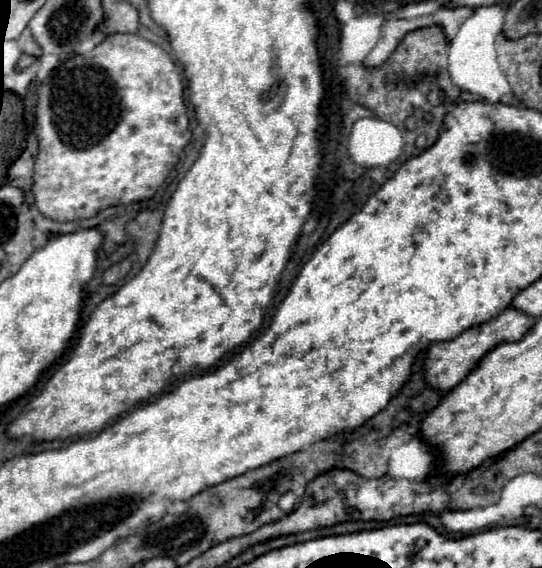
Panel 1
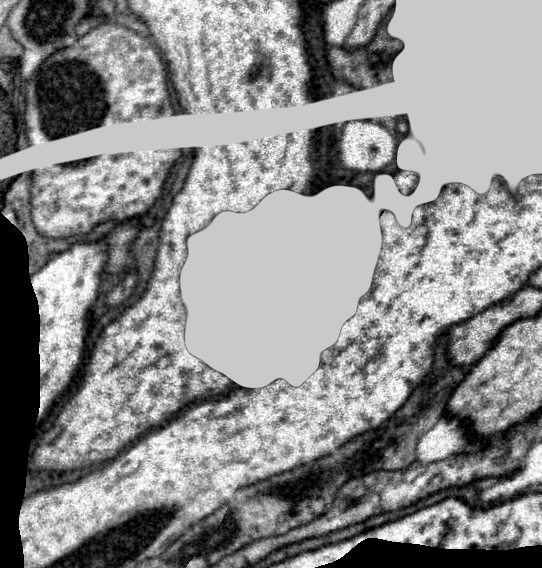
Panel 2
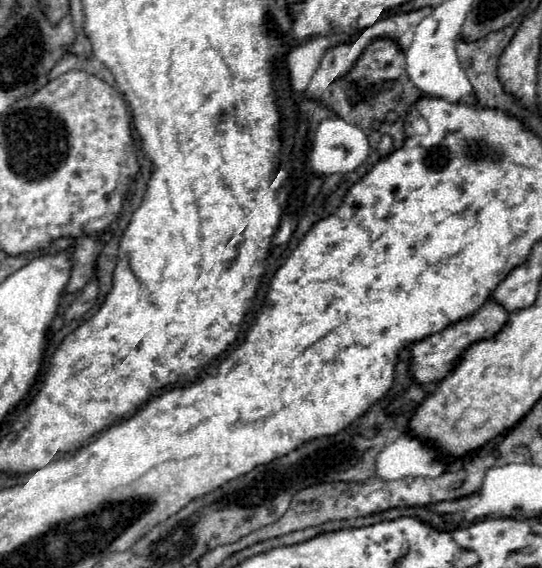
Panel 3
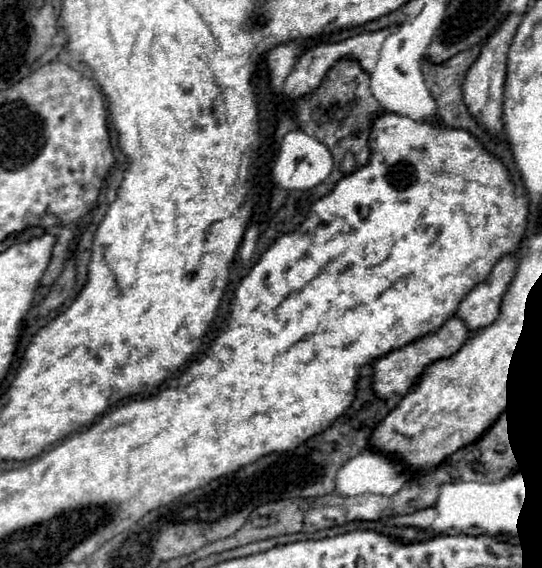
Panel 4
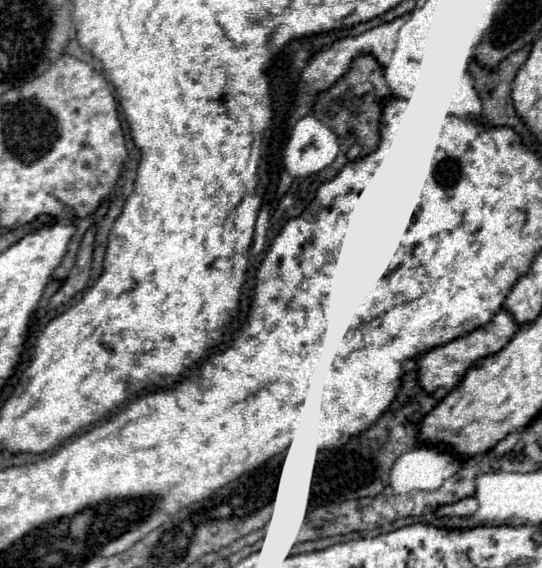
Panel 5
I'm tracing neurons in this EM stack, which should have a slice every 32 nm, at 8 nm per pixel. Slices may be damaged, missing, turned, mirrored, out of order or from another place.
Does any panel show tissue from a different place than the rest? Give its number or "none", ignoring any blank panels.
none

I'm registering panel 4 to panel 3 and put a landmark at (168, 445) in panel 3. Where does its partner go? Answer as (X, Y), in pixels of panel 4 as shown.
(125, 456)

